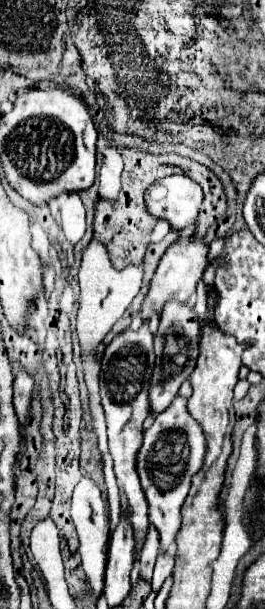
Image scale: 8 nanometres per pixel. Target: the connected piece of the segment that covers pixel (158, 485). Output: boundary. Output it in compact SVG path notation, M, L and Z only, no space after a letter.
M177 395L173 403L159 415L155 415L149 429L143 433L143 445L137 453L137 473L141 487L149 501L149 523L157 527L161 535L161 553L169 551L175 543L181 527L181 507L191 487L193 475L203 467L207 453L207 439L201 425L187 411L187 399Z

